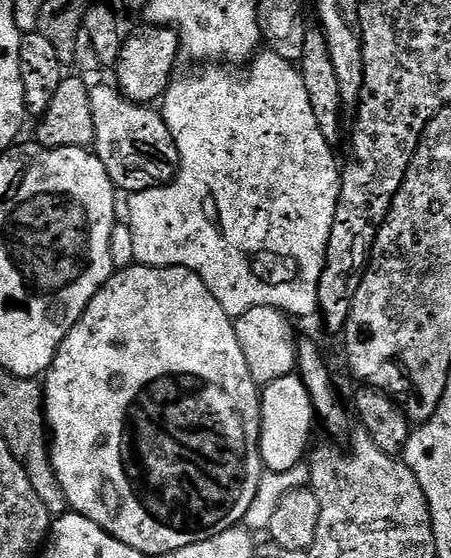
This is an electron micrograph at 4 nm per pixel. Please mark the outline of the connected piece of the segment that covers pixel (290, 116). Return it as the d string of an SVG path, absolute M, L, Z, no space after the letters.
M263 50L248 68L222 68L219 64L211 64L208 68L193 73L191 77L181 76L172 79L161 101L163 120L169 126L169 134L173 134L173 142L181 146L177 164L177 168L180 168L179 177L177 172L170 182L160 183L144 192L130 193L126 197L125 223L133 230L133 254L136 261L150 268L193 270L193 274L197 274L197 278L209 286L209 294L221 302L221 310L225 310L231 319L245 314L245 310L253 310L253 306L273 306L292 318L314 317L319 310L317 286L327 257L329 230L333 230L333 214L337 214L341 164L335 161L336 149L321 134L313 106L309 106L309 94L305 94L305 82L298 67L276 52Z

